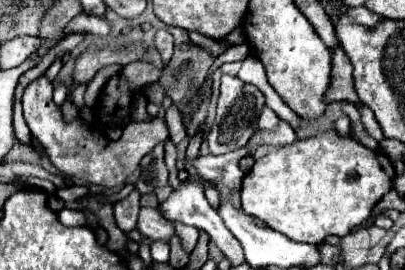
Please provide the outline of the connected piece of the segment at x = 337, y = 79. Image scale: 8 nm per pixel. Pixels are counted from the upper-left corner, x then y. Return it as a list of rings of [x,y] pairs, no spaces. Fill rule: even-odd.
[[[342,48],[332,52],[332,84],[330,90],[326,92],[326,102],[334,102],[334,100],[346,100],[354,106],[360,106],[360,98],[354,90],[354,82],[352,82],[352,64],[348,60],[348,56],[342,52]]]

